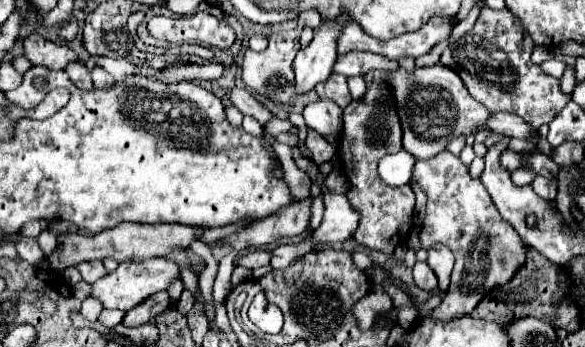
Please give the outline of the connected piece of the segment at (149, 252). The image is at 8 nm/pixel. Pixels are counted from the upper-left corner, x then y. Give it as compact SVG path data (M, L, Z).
M122 222L116 228L104 230L102 234L88 236L88 234L66 234L64 238L58 238L62 244L62 252L52 252L50 254L50 264L54 270L62 272L68 266L86 262L86 260L104 260L104 258L114 258L116 262L122 260L146 260L154 256L168 256L172 250L182 250L190 248L192 242L200 240L202 234L208 228L202 226L186 226L186 224L154 224L154 226L142 226L142 224L132 224L132 222Z

